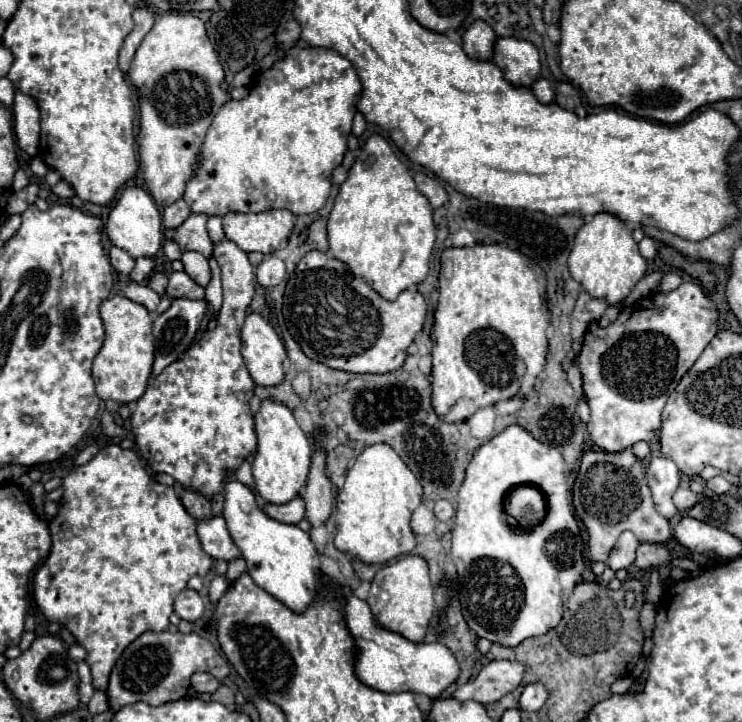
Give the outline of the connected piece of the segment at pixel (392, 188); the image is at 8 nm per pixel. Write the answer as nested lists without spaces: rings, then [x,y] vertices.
[[[381,135],[367,139],[345,183],[339,187],[327,233],[331,255],[349,265],[355,277],[363,279],[387,301],[395,301],[401,291],[425,281],[437,239],[433,209]]]

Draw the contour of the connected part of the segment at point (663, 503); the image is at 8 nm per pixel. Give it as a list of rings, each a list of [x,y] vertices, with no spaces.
[[[653,457],[647,467],[647,481],[653,495],[653,503],[657,511],[671,519],[677,515],[677,507],[673,505],[673,493],[679,487],[679,469],[667,457]]]

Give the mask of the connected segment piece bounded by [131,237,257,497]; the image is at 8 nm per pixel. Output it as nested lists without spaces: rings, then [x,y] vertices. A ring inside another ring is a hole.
[[[227,237],[213,245],[213,257],[221,267],[221,283],[223,283],[223,307],[219,311],[217,327],[203,333],[203,337],[189,347],[185,357],[171,363],[163,373],[149,381],[147,391],[137,401],[137,407],[131,415],[131,429],[137,445],[147,445],[145,461],[155,473],[167,473],[181,485],[191,485],[191,489],[199,489],[199,493],[207,493],[213,497],[223,489],[225,471],[235,471],[245,459],[253,459],[255,453],[255,427],[253,413],[249,409],[249,399],[253,395],[253,381],[243,365],[241,349],[241,327],[247,315],[247,307],[255,295],[253,285],[253,267],[247,259],[247,253],[241,251]]]

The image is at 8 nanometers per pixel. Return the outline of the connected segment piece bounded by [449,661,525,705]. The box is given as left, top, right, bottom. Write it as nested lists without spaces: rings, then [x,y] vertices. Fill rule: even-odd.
[[[491,661],[475,679],[459,685],[449,697],[455,697],[459,701],[473,699],[481,705],[489,705],[515,691],[521,685],[523,673],[525,669],[519,661]]]

